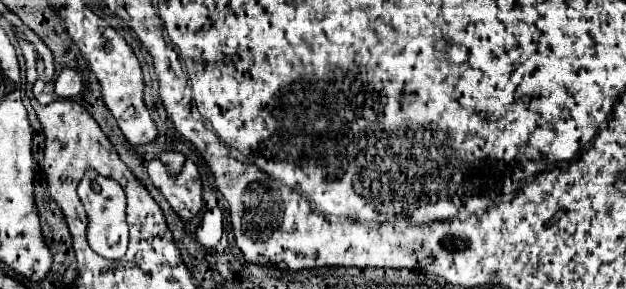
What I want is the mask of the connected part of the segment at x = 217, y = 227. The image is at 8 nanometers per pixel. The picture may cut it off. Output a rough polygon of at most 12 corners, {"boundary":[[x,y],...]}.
{"boundary":[[219,207],[203,213],[195,239],[213,247],[223,235],[223,213]]}

